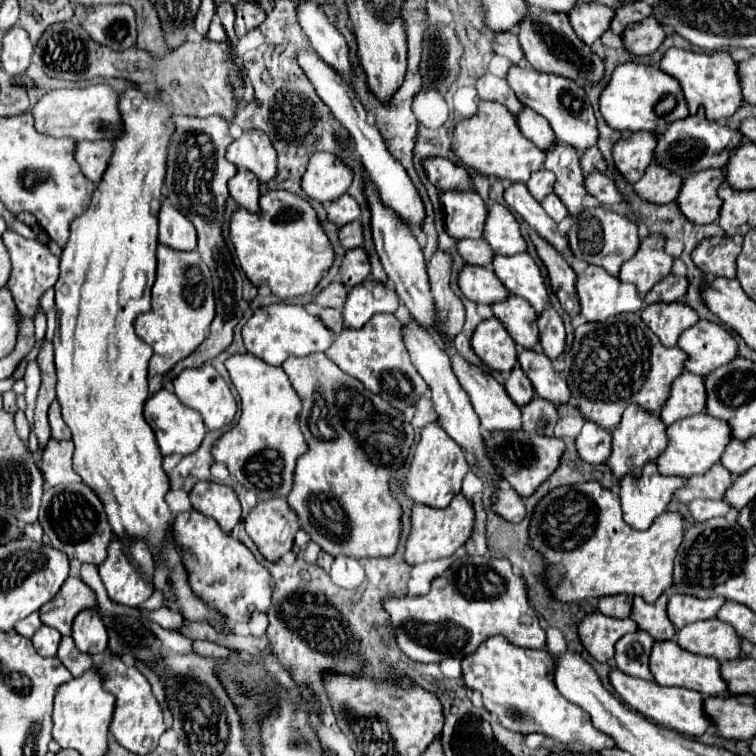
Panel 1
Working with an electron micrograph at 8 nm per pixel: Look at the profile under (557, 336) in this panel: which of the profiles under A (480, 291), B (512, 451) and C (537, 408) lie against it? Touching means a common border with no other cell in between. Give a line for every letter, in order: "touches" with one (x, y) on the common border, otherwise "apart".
A: apart
B: apart
C: apart

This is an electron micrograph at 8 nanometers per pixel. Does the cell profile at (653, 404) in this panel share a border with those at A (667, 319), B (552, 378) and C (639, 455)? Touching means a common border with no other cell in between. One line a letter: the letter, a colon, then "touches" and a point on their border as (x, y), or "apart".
A: touches (654, 333)
B: touches (567, 386)
C: touches (639, 407)

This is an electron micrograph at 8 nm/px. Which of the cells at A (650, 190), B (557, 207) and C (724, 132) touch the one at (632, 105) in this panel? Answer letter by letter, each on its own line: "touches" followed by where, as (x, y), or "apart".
A: apart
B: apart
C: touches (673, 122)

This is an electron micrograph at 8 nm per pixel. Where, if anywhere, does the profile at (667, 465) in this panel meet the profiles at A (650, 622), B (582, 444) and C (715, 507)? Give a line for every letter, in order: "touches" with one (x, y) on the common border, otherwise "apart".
A: apart
B: apart
C: apart

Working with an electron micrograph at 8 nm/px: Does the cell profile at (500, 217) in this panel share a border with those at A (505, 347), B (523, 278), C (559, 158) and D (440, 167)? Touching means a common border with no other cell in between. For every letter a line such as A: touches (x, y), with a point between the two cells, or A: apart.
A: apart
B: touches (510, 255)
C: apart
D: apart

